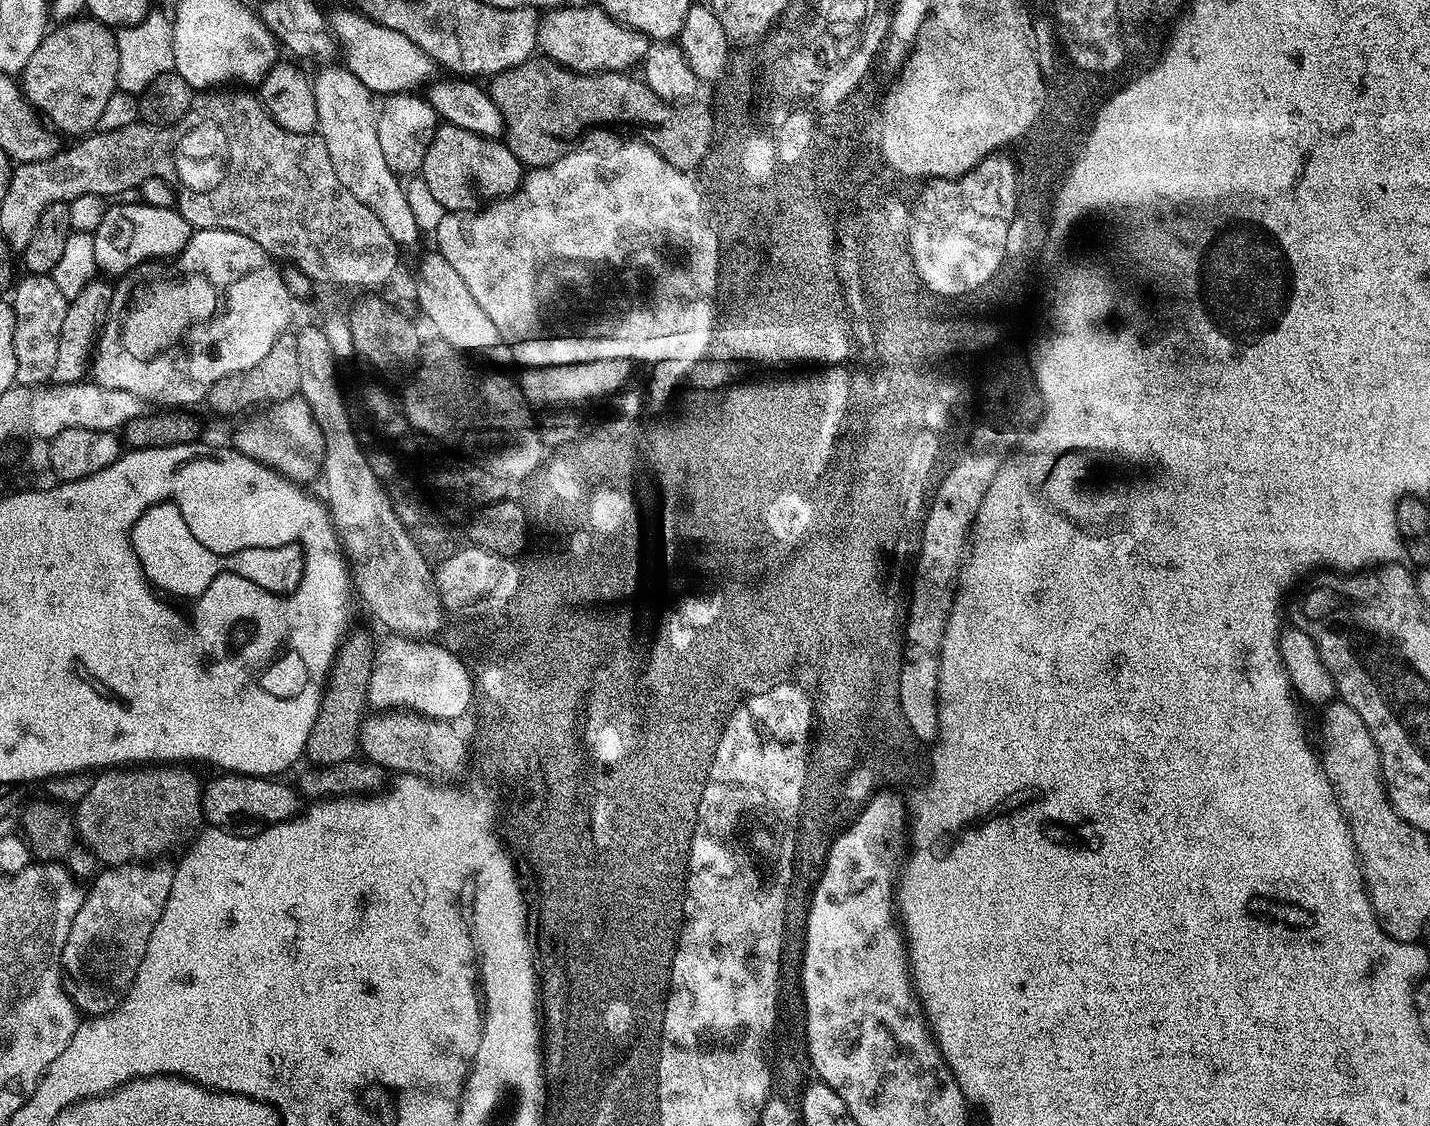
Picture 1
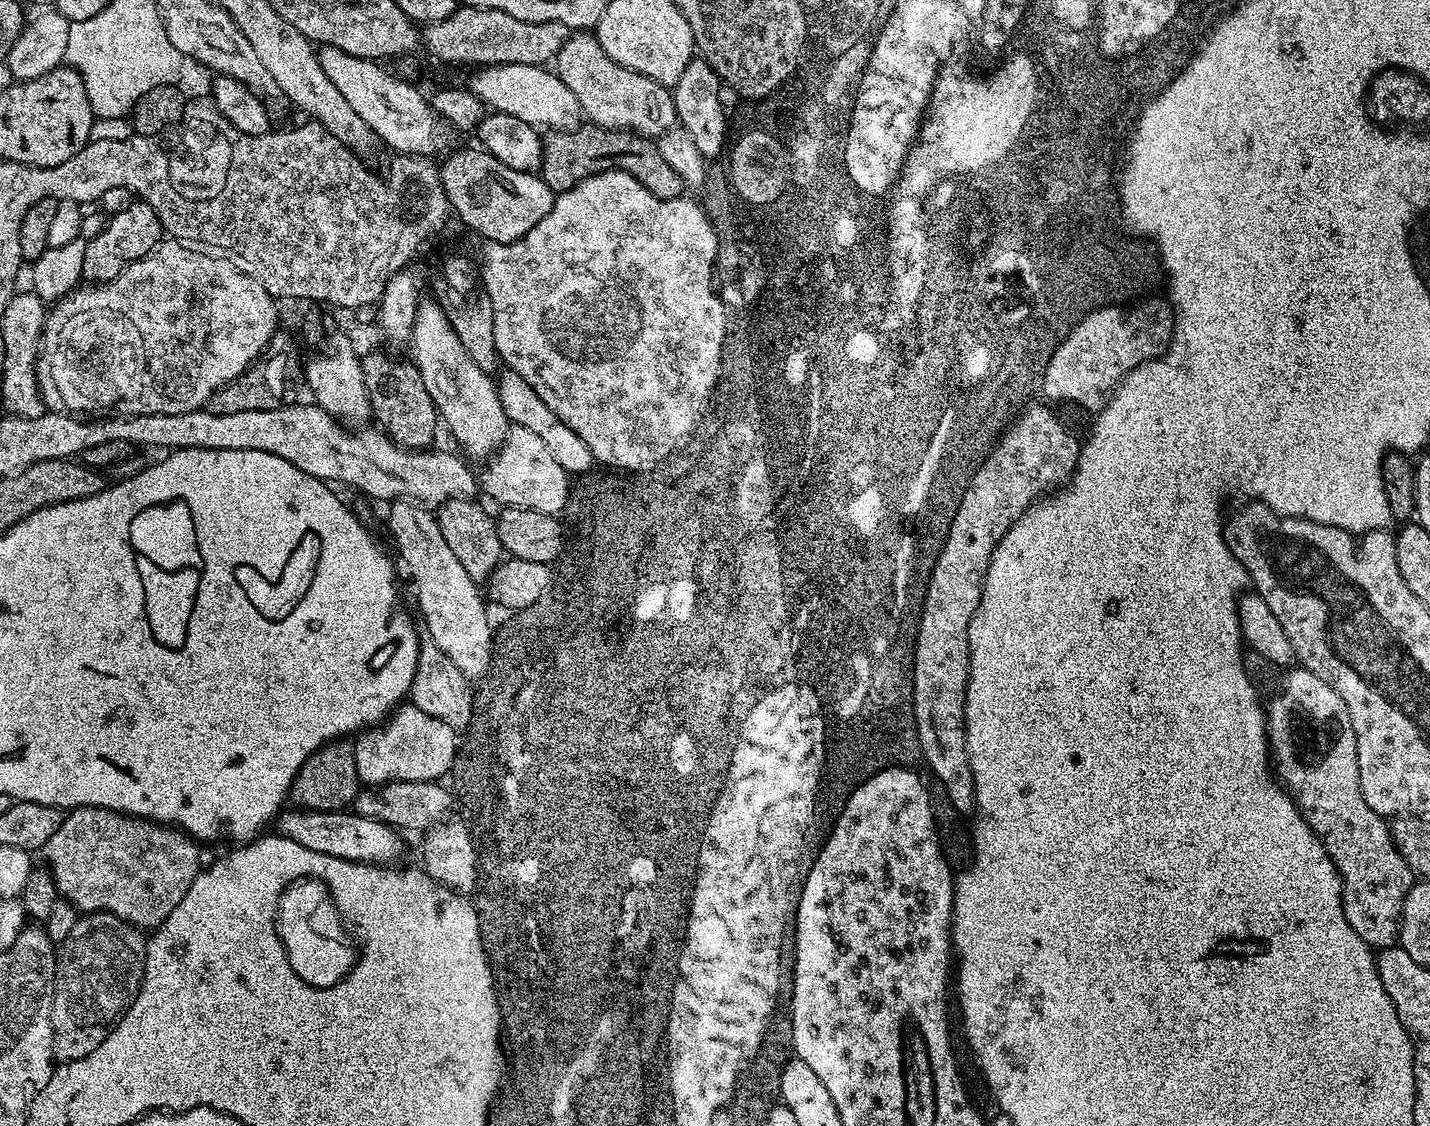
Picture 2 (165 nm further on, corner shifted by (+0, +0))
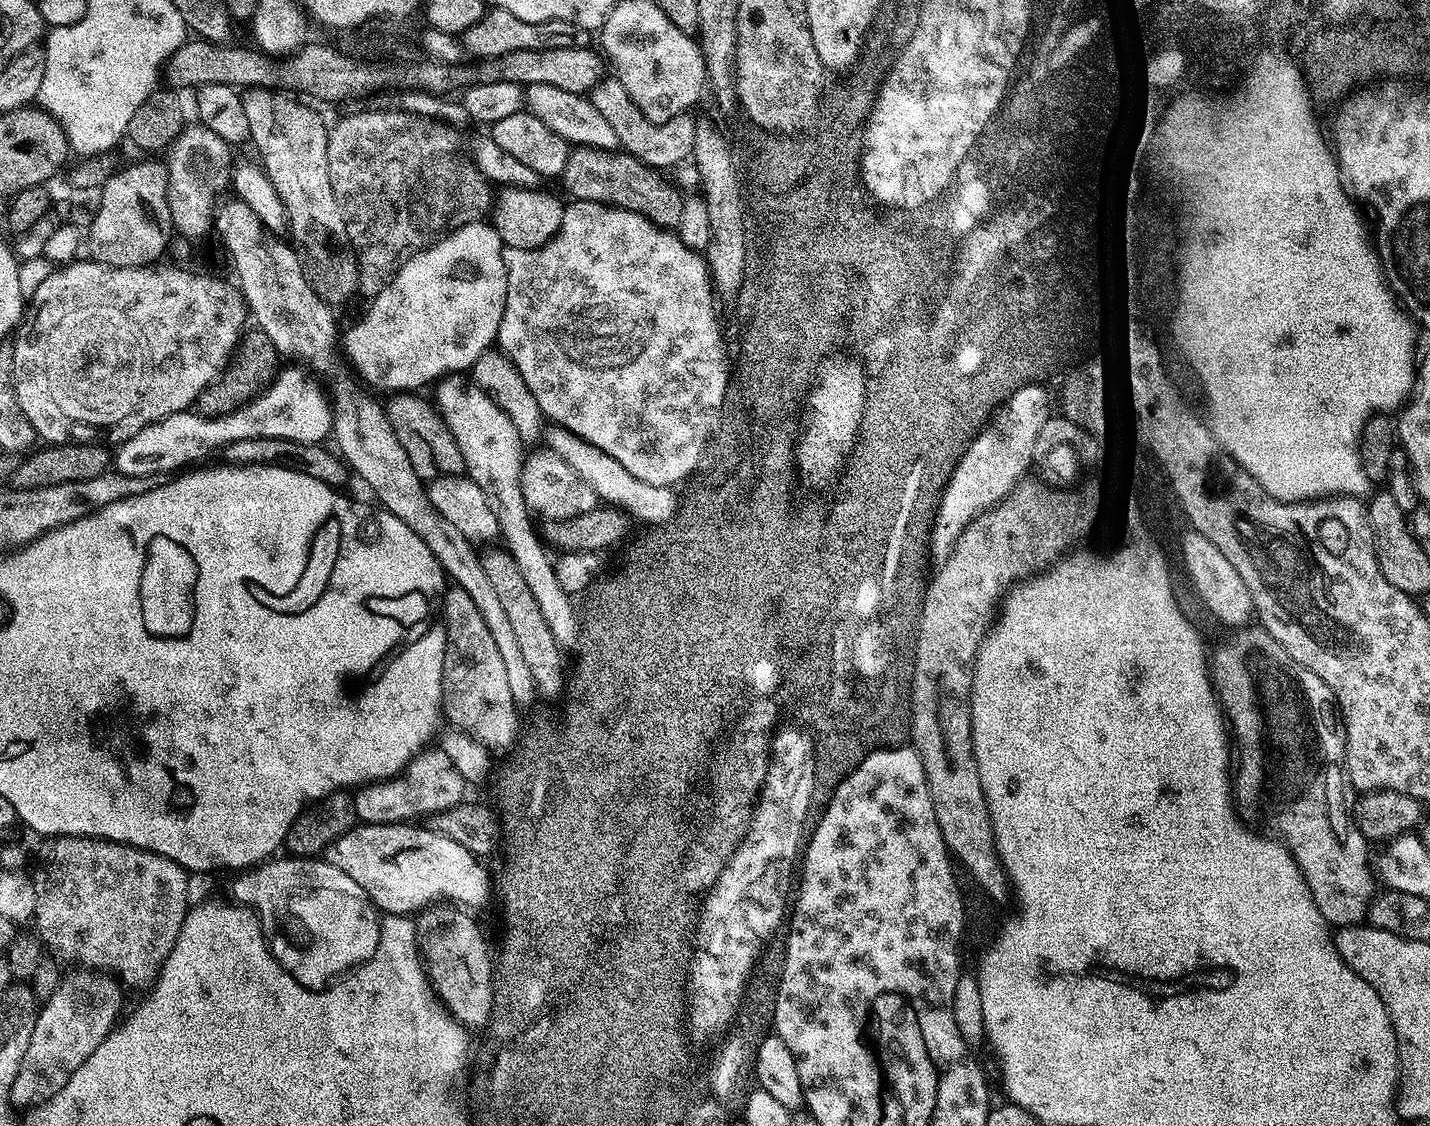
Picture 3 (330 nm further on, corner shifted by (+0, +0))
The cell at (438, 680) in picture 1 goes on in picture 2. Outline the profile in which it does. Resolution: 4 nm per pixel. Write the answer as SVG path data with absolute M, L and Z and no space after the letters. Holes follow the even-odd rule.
M411 702L401 703L382 726L365 731L360 738L360 741L355 741L353 754L357 776L364 786L427 780L440 782L445 779L443 776L447 777L451 773L456 763L457 729L426 714Z

